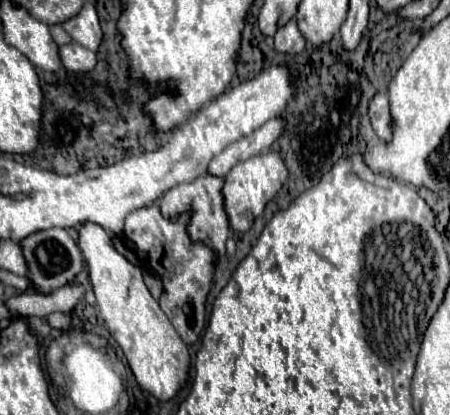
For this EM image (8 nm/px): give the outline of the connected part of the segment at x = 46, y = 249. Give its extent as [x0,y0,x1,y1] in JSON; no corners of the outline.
[20,227,82,295]

